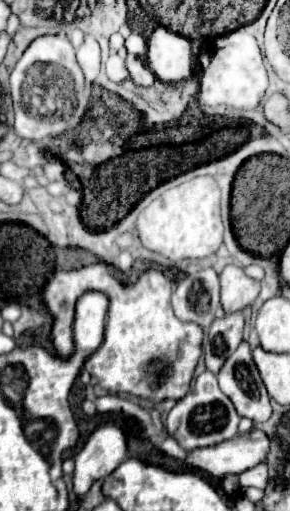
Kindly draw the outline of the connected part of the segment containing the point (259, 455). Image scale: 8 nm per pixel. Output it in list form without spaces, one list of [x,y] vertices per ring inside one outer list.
[[[251,430],[247,434],[231,438],[231,442],[221,442],[219,446],[205,446],[187,452],[185,464],[205,470],[215,478],[223,478],[227,474],[241,474],[265,462],[267,448],[267,434],[261,430]]]

